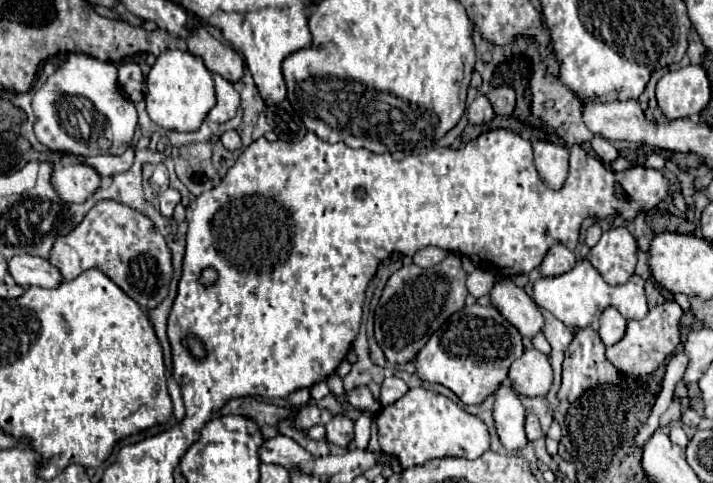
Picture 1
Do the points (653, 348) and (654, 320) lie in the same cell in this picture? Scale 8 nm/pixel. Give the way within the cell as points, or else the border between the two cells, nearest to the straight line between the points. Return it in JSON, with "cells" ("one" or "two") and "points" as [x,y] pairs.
{"cells":"one","points":[[660,335]]}

